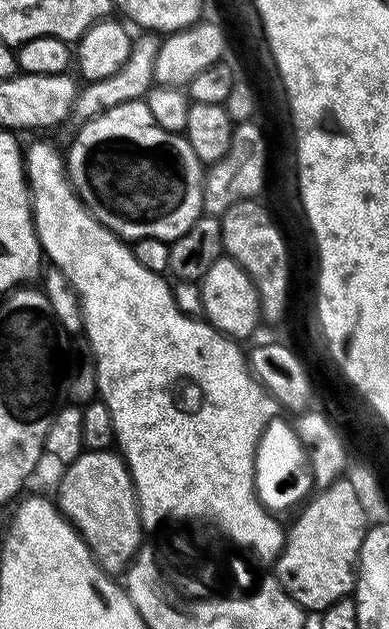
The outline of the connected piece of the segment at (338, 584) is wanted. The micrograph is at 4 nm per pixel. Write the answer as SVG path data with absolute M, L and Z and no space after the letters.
M347 477L337 479L324 490L317 490L300 509L292 528L287 528L284 548L274 564L274 578L305 612L322 613L355 592L360 550L370 524Z

